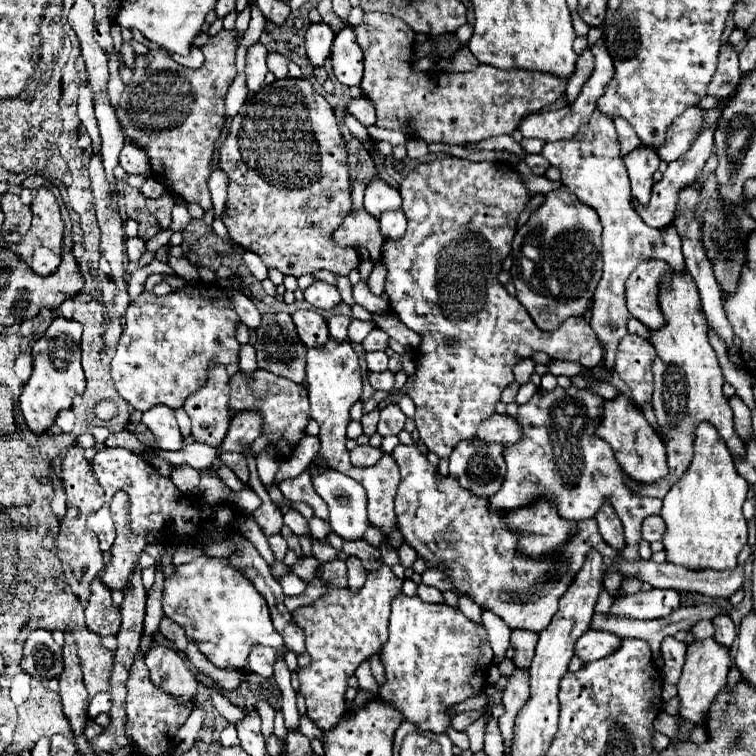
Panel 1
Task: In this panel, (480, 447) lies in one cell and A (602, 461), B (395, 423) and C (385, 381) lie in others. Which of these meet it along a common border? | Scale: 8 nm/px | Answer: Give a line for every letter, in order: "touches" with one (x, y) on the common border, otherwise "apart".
A: touches (506, 472)
B: apart
C: apart

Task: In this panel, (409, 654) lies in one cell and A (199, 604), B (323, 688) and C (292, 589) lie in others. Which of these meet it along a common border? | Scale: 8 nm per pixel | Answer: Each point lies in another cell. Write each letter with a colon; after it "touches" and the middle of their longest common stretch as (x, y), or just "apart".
A: apart
B: touches (388, 620)
C: apart

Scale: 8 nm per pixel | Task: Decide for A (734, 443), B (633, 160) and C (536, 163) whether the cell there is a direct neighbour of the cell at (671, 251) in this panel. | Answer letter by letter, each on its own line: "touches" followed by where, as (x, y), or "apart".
A: touches (679, 270)
B: touches (628, 177)
C: touches (545, 158)

